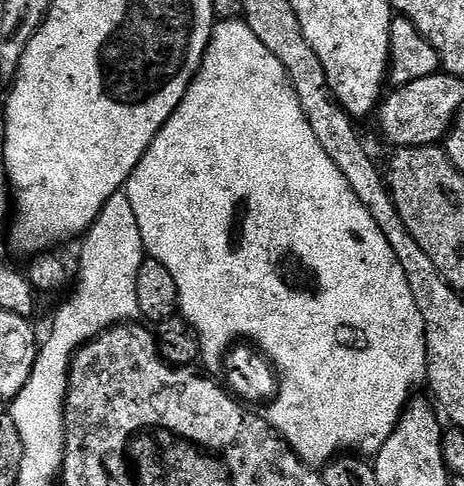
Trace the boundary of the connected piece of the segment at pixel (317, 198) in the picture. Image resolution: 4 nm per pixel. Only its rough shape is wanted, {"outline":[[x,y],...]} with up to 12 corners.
{"outline":[[218,21],[135,164],[220,367],[310,466],[378,454],[423,316],[283,64]]}

